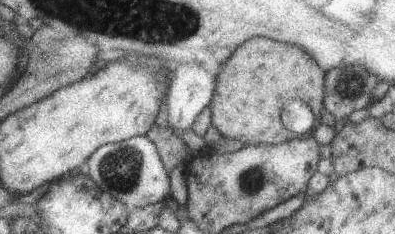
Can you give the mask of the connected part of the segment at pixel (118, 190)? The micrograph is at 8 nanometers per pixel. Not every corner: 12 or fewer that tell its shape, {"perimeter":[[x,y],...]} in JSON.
{"perimeter":[[143,136],[98,147],[87,175],[127,208],[170,203]]}

